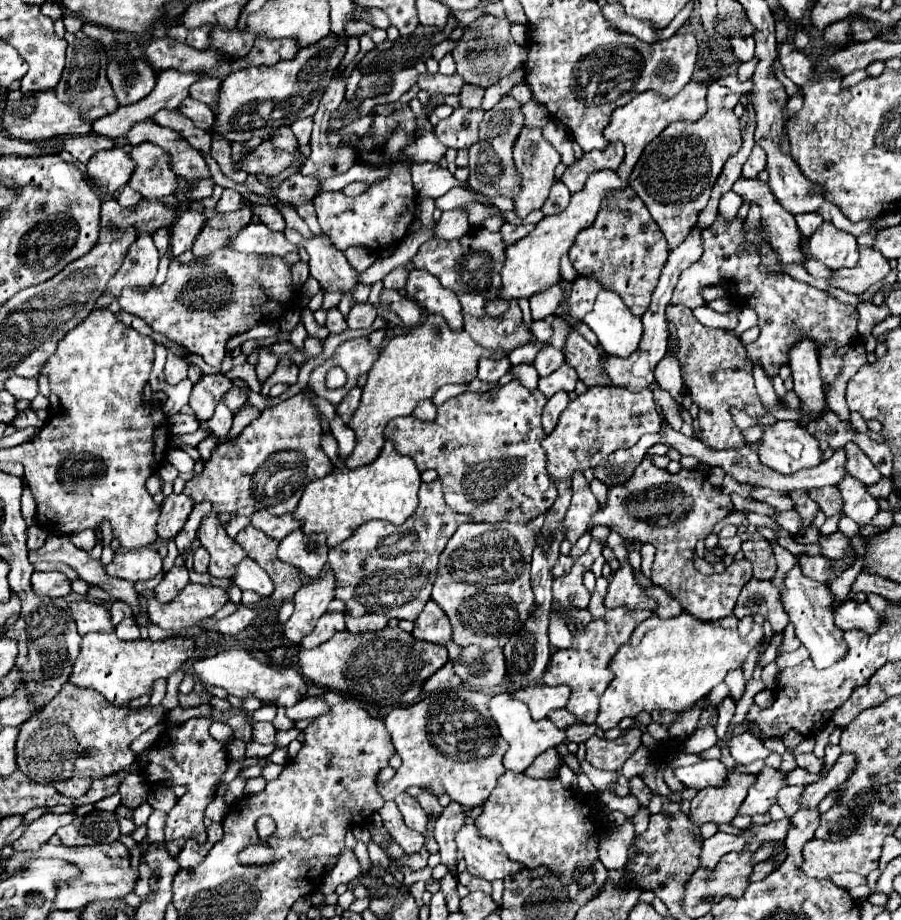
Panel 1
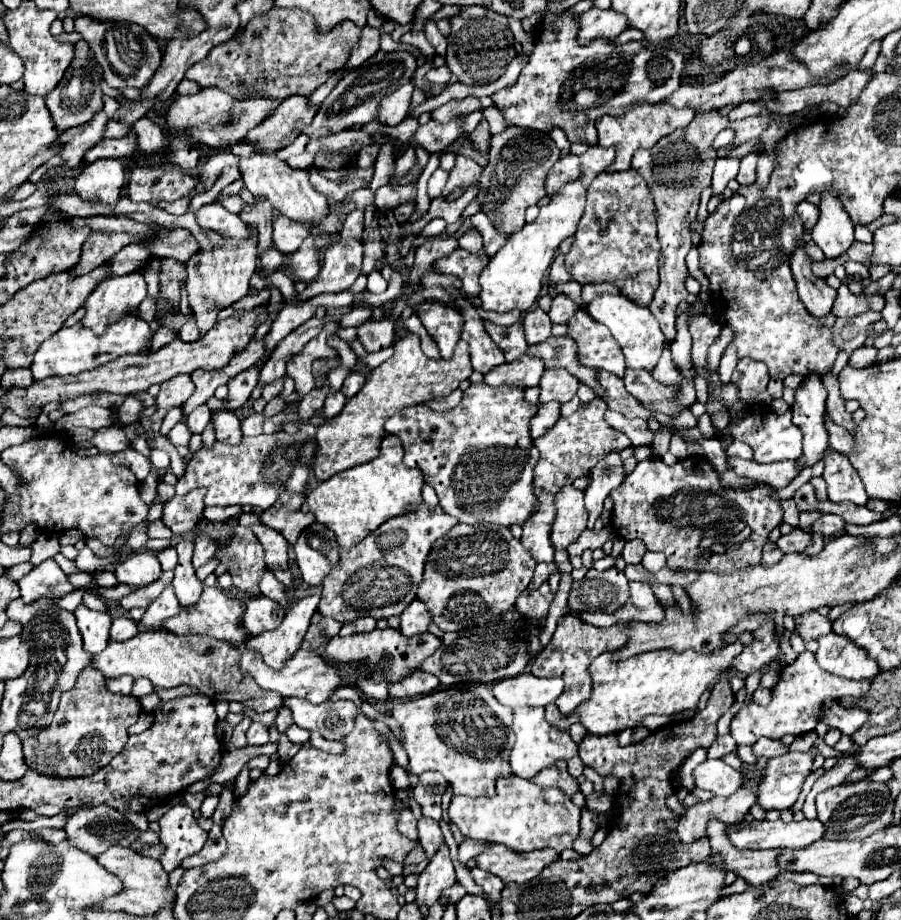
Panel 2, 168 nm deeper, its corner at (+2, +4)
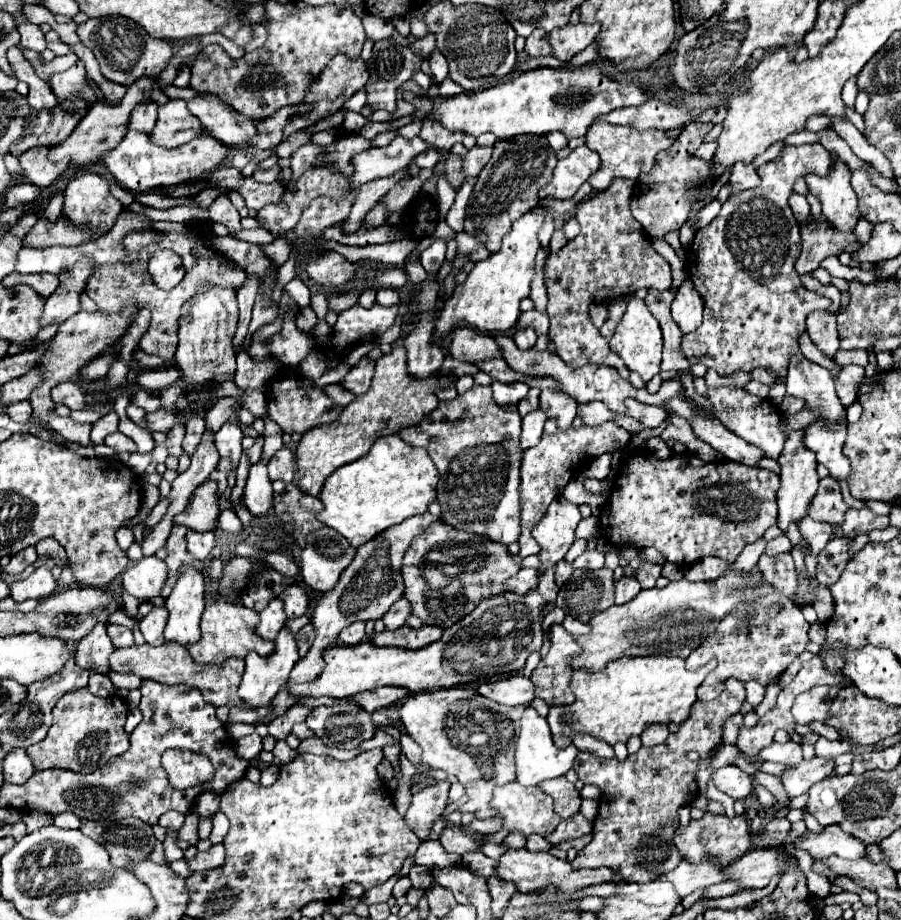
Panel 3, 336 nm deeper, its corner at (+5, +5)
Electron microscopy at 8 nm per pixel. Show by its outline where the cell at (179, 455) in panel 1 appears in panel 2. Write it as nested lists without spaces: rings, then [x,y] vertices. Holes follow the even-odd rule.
[[[151,450],[149,462],[153,468],[165,468],[165,466],[169,466],[169,454],[163,450]]]

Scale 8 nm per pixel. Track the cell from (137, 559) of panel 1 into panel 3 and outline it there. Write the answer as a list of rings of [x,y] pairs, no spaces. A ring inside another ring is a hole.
[[[144,557],[122,573],[124,589],[138,601],[158,597],[166,581],[166,563],[156,557]]]

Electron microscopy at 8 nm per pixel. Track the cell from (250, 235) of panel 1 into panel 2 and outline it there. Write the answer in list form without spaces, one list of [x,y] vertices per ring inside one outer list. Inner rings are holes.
[[[277,216],[273,220],[273,248],[283,254],[293,254],[307,236],[309,226],[303,222],[295,222],[285,216]]]

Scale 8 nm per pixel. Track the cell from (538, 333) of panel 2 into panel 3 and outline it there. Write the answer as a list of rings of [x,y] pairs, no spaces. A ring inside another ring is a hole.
[[[522,327],[522,329],[518,329],[518,331],[514,333],[514,341],[516,341],[516,345],[518,345],[520,349],[530,349],[530,347],[534,347],[534,343],[536,343],[536,333],[534,333],[534,329],[530,329],[530,327]]]

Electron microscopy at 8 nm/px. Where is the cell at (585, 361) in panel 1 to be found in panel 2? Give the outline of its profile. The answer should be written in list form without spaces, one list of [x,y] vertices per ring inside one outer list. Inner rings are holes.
[[[599,370],[601,374],[601,386],[605,386],[605,402],[609,406],[609,410],[617,410],[621,414],[625,414],[627,418],[651,418],[651,412],[641,406],[627,390],[625,390],[625,384],[621,378],[605,372],[605,370]]]

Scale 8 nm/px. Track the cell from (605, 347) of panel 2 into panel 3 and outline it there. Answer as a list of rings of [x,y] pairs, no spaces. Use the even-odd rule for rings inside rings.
[[[612,181],[610,189],[588,197],[578,203],[576,207],[576,221],[580,223],[580,233],[576,239],[568,241],[566,247],[560,249],[560,253],[550,255],[546,261],[546,277],[548,277],[548,315],[550,315],[550,331],[548,337],[556,345],[556,353],[562,357],[566,365],[582,367],[586,363],[606,363],[614,367],[622,379],[628,379],[630,371],[626,369],[624,361],[618,355],[612,355],[608,341],[600,335],[599,329],[594,327],[589,317],[590,303],[610,303],[608,299],[616,299],[620,295],[634,293],[638,289],[668,289],[672,285],[670,277],[670,265],[668,261],[656,253],[652,247],[652,241],[646,237],[642,225],[634,221],[630,213],[630,197],[634,191],[634,181]]]

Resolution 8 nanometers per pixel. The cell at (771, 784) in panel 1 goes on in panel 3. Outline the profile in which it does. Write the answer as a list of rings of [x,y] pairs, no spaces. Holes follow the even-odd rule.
[[[814,757],[810,761],[804,759],[798,765],[788,767],[780,775],[780,779],[782,779],[782,785],[788,793],[788,797],[794,799],[794,797],[806,793],[814,783],[818,783],[824,777],[830,777],[830,775],[834,775],[834,761]]]

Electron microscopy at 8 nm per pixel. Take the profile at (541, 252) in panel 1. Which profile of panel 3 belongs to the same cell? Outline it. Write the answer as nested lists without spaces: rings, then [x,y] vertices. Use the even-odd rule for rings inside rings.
[[[526,213],[518,221],[514,221],[512,231],[502,239],[502,247],[498,253],[492,253],[488,259],[478,261],[474,269],[468,273],[466,281],[458,285],[452,297],[444,303],[440,317],[436,319],[434,339],[450,333],[460,325],[476,327],[478,331],[504,333],[516,325],[520,317],[520,301],[530,295],[530,283],[536,273],[536,253],[540,249],[538,231],[544,225],[542,213]]]

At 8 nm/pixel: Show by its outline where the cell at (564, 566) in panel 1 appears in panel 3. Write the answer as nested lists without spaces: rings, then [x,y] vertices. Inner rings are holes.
[[[526,567],[526,569],[522,569],[522,573],[518,573],[518,577],[510,579],[508,589],[518,595],[524,595],[526,591],[534,589],[534,585],[538,585],[538,571],[532,567]]]

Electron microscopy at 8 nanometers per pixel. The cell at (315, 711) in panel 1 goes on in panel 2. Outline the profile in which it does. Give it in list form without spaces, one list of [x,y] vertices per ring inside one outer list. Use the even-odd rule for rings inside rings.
[[[287,698],[285,704],[293,710],[293,718],[299,728],[321,732],[327,740],[343,740],[355,726],[357,706],[349,700],[327,700],[315,706],[301,698]]]

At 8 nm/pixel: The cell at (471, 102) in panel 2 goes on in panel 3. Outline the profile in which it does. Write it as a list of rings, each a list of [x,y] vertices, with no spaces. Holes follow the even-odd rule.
[[[428,117],[422,121],[420,137],[424,141],[428,141],[432,147],[438,147],[438,149],[450,149],[454,143],[462,141],[462,133],[452,133],[440,121],[434,121],[434,119],[428,119]]]

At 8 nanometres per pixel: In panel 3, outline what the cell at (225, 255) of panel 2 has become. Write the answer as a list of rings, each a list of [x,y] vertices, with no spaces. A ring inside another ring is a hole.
[[[226,287],[204,289],[198,297],[192,297],[182,307],[180,319],[180,343],[174,355],[176,365],[182,371],[182,379],[192,387],[202,387],[214,381],[234,379],[236,373],[236,353],[232,347],[232,339],[238,323],[238,303],[236,291]]]

